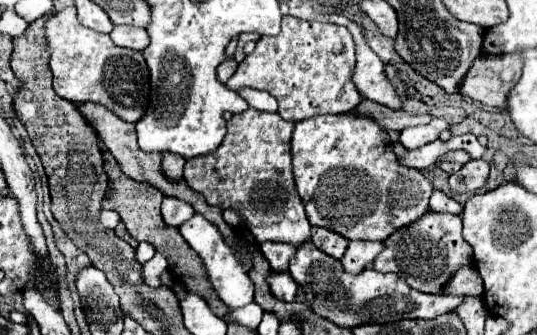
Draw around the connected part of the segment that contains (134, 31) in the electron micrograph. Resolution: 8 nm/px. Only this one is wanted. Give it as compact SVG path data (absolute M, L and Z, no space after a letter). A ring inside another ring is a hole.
M127 25L115 27L111 31L111 39L119 47L129 47L129 49L137 49L137 51L143 51L149 45L149 35L145 29L127 27Z

